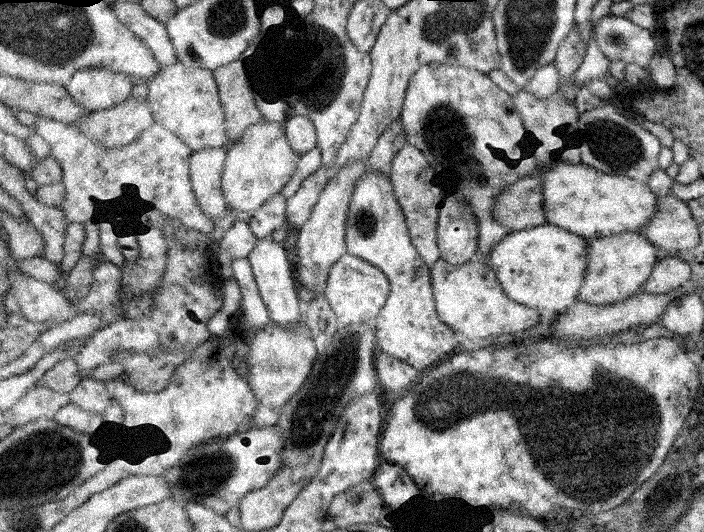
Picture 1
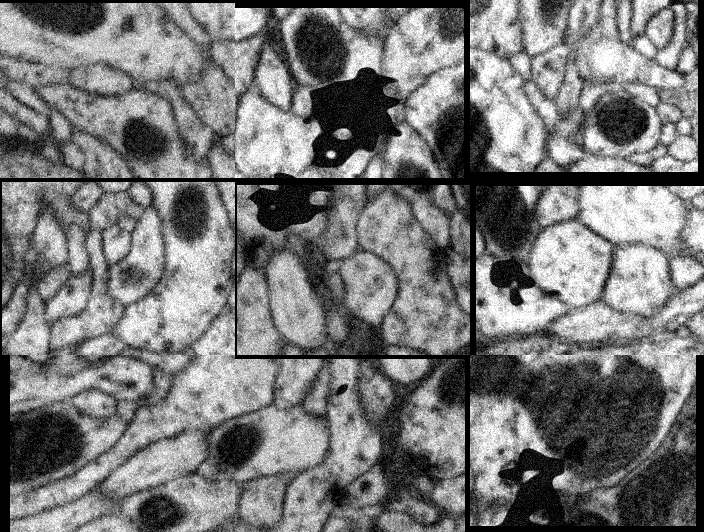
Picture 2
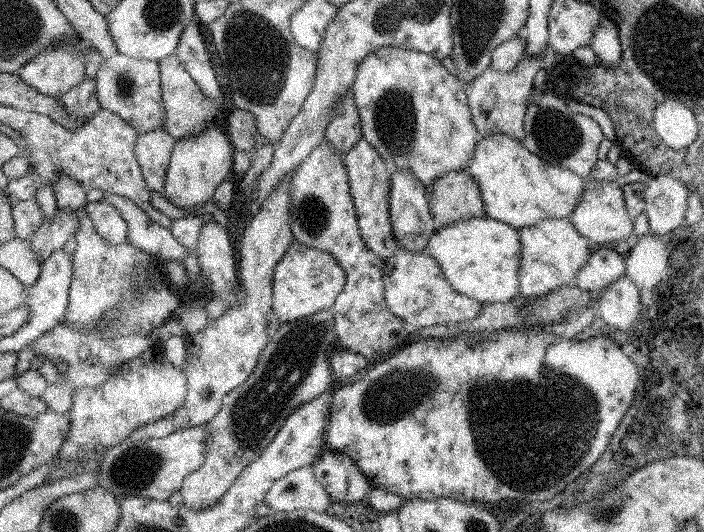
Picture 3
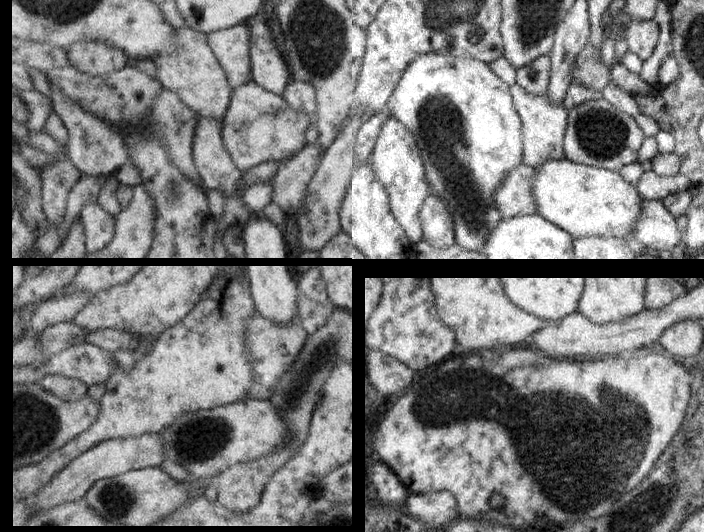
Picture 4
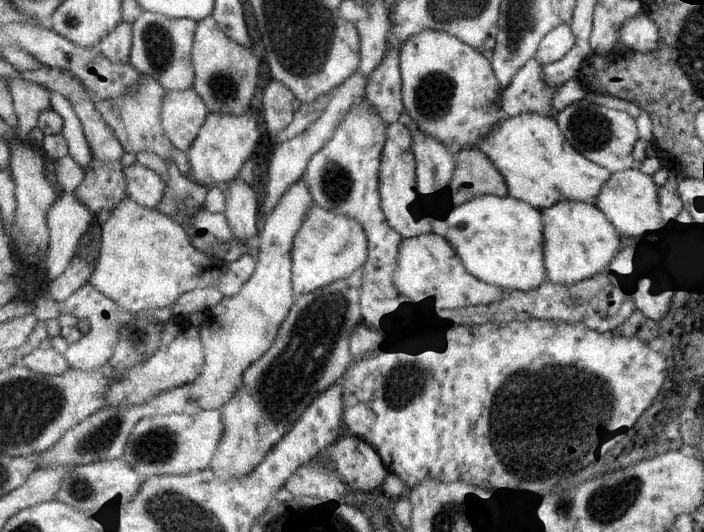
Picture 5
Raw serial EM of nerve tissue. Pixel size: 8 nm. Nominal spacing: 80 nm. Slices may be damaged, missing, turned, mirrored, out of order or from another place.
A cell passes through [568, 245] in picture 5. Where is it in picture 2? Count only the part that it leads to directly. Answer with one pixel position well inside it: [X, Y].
[642, 283]

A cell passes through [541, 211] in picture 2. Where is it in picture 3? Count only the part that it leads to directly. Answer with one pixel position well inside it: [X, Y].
[454, 199]

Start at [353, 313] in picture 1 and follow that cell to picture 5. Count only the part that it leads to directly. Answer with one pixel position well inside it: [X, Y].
[332, 246]

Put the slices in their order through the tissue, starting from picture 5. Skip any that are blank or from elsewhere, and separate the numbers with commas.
5, 3, 1, 4, 2

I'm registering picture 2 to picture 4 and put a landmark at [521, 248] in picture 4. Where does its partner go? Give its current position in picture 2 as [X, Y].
[554, 248]

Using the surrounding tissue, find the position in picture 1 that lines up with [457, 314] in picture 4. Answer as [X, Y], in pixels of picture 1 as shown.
[459, 317]

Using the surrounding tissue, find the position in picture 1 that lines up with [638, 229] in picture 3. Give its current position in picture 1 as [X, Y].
[699, 235]

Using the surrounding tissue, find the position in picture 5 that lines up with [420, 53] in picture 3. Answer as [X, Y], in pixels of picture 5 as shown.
[467, 50]

